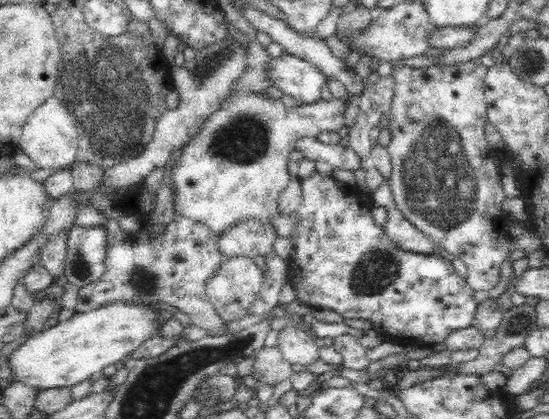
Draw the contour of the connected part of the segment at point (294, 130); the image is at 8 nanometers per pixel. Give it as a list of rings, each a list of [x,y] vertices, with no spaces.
[[[231,93],[219,110],[205,120],[199,133],[184,146],[179,166],[173,170],[171,179],[175,183],[176,216],[200,220],[217,235],[231,224],[247,218],[268,224],[269,218],[279,212],[279,193],[291,180],[287,167],[291,162],[289,154],[294,150],[294,143],[304,137],[317,138],[320,132],[337,133],[344,126],[347,107],[345,100],[334,97],[325,102],[320,98],[310,104],[298,105],[295,110],[288,110],[279,99],[266,97],[262,93]]]

